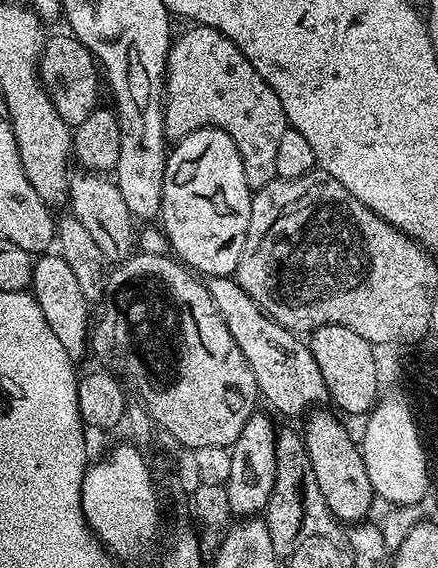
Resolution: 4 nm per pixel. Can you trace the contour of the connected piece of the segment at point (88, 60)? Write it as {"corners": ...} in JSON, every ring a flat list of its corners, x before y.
{"corners":[[50,34,46,38,41,49,41,58,37,60,37,75,59,117,67,124,76,125,87,121,87,117,91,117,91,113,98,110,99,67,93,54,74,35,64,34]]}

